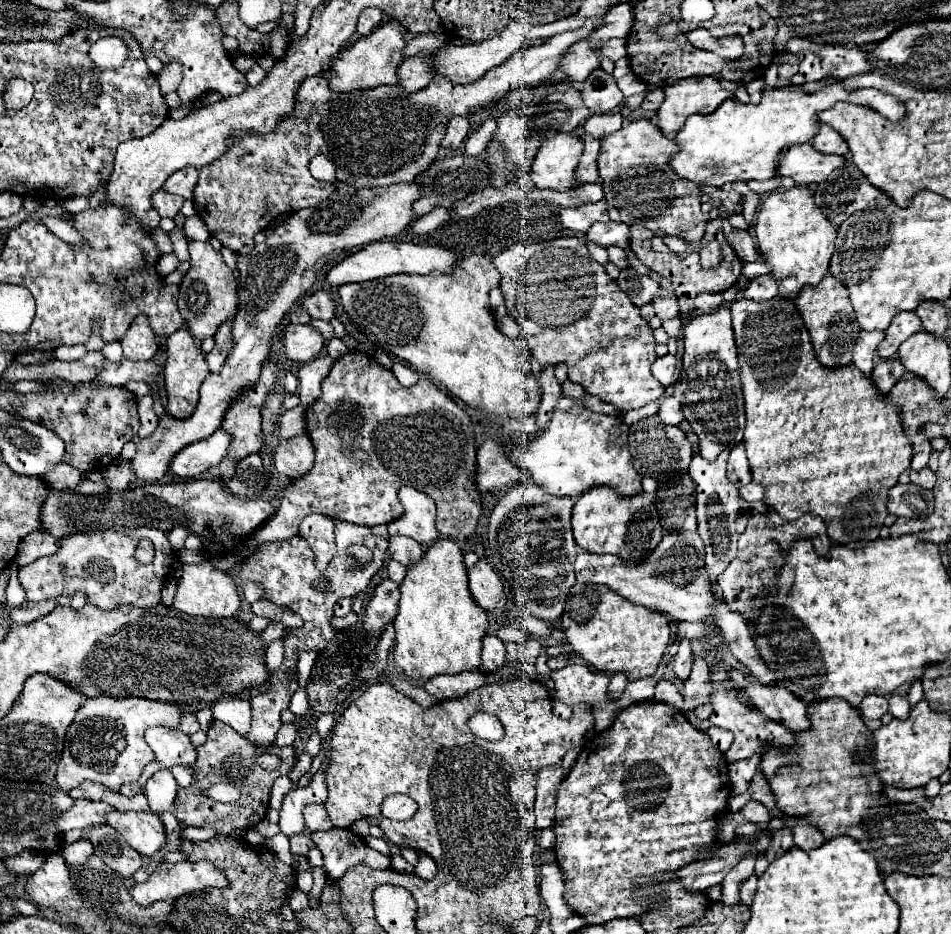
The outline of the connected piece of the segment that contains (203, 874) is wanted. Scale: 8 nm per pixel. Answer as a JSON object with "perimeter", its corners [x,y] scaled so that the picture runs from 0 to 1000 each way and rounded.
{"perimeter":[[[211,921],[211,923],[188,923],[188,925],[169,925],[155,944],[150,946],[142,946],[138,951],[138,959],[142,961],[142,966],[146,970],[159,970],[161,966],[167,964],[184,964],[192,957],[203,957],[203,955],[211,955],[216,951],[239,951],[241,942],[234,936],[234,931],[230,931],[224,923],[220,921]]]}

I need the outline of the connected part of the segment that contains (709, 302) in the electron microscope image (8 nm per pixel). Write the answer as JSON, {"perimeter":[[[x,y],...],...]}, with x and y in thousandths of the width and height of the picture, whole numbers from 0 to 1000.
{"perimeter":[[[737,315],[737,317],[733,317],[731,319],[731,330],[735,332],[735,334],[750,334],[750,332],[754,332],[754,330],[758,330],[758,328],[767,328],[769,323],[762,323],[762,319],[760,319],[760,315]]]}

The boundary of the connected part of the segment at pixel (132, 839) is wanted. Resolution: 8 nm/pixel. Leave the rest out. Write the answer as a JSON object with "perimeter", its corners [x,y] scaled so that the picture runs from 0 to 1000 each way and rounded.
{"perimeter":[[[119,867],[113,872],[113,882],[121,887],[138,908],[155,919],[161,919],[176,901],[174,884],[165,872]]]}

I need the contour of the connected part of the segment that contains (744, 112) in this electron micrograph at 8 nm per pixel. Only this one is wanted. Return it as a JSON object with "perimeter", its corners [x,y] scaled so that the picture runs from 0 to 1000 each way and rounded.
{"perimeter":[[[882,88],[865,90],[857,99],[807,94],[796,113],[764,107],[750,122],[725,124],[718,139],[714,139],[710,146],[716,163],[708,167],[706,180],[716,191],[737,199],[748,197],[754,201],[762,195],[775,193],[809,193],[817,188],[817,178],[823,161],[838,152],[853,152],[861,141],[859,122],[878,113],[880,109],[912,113],[937,131],[952,126],[952,111],[945,105],[920,94],[889,96]]]}

